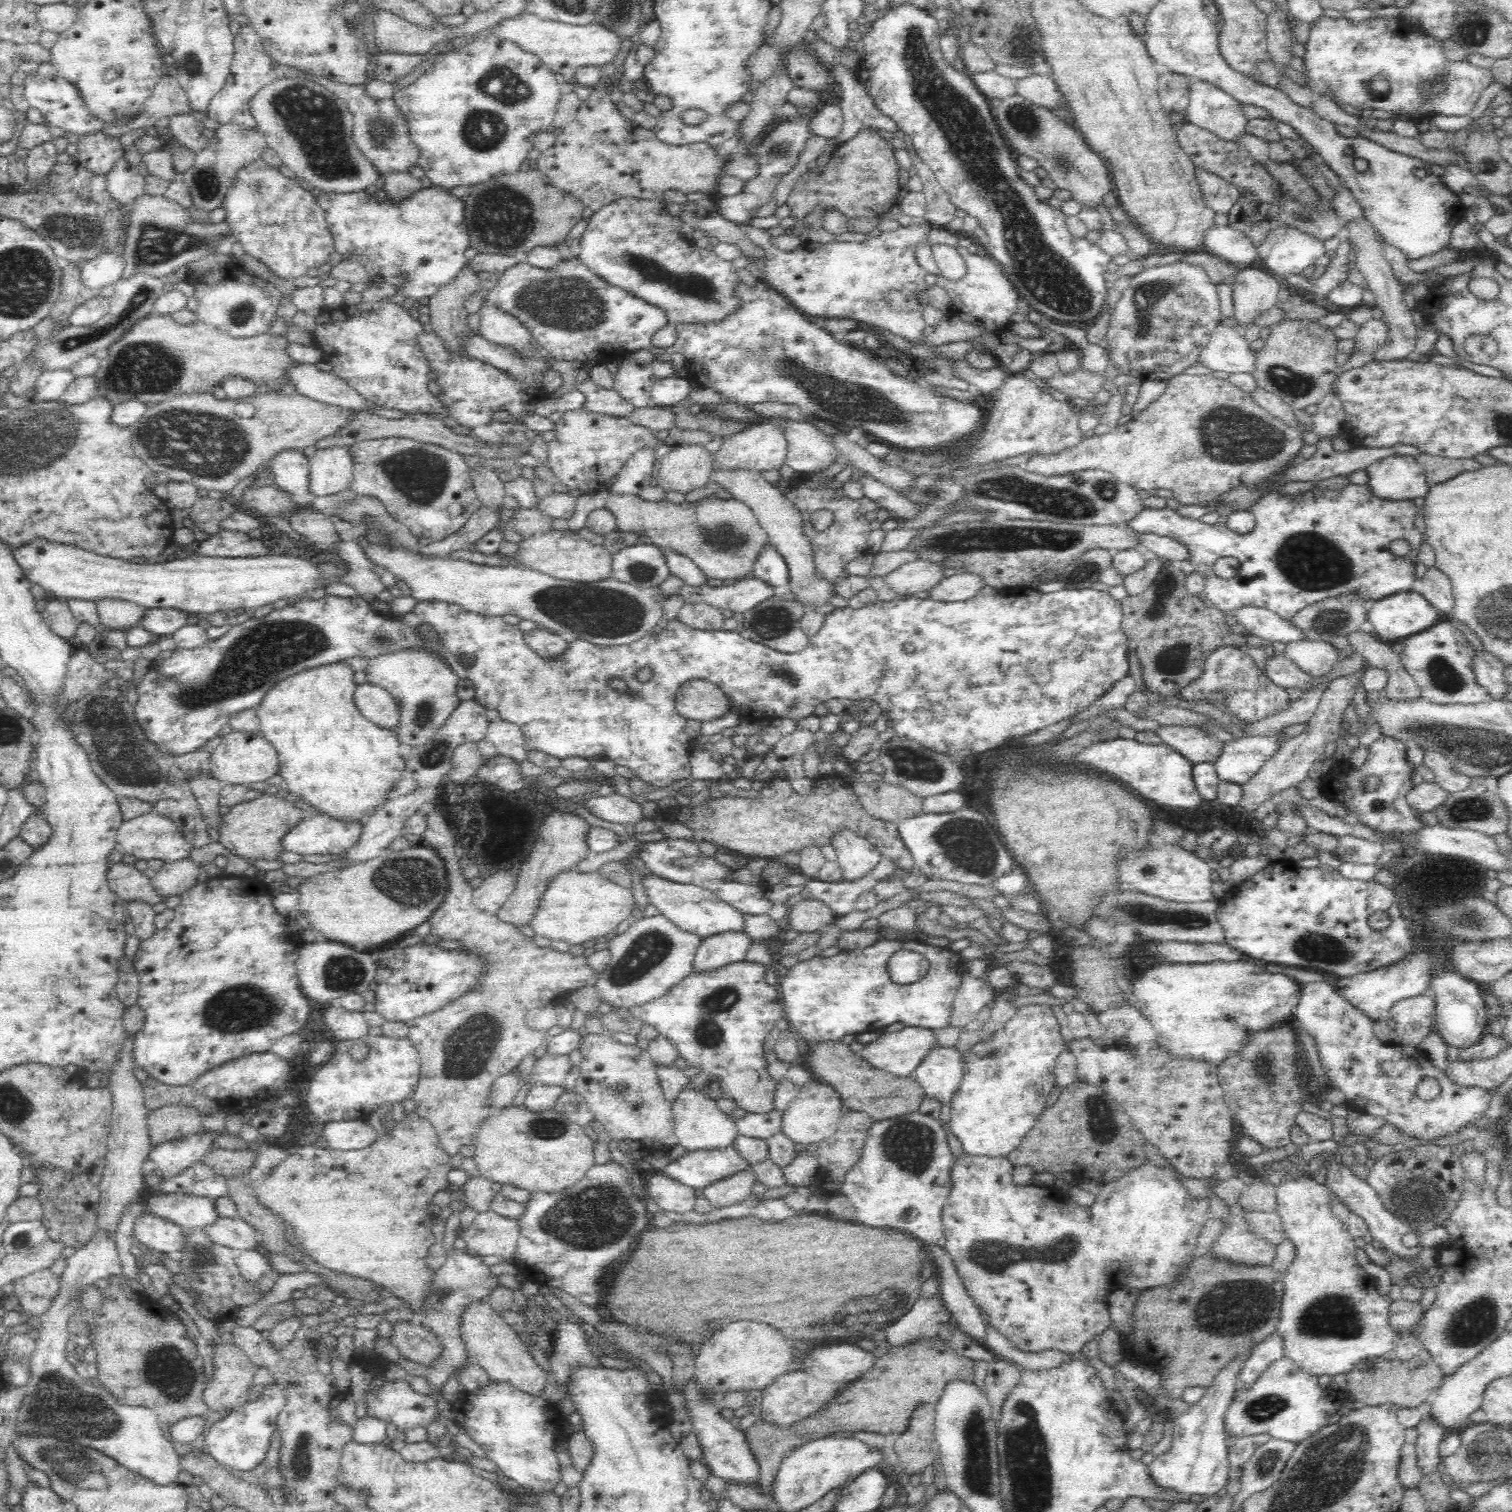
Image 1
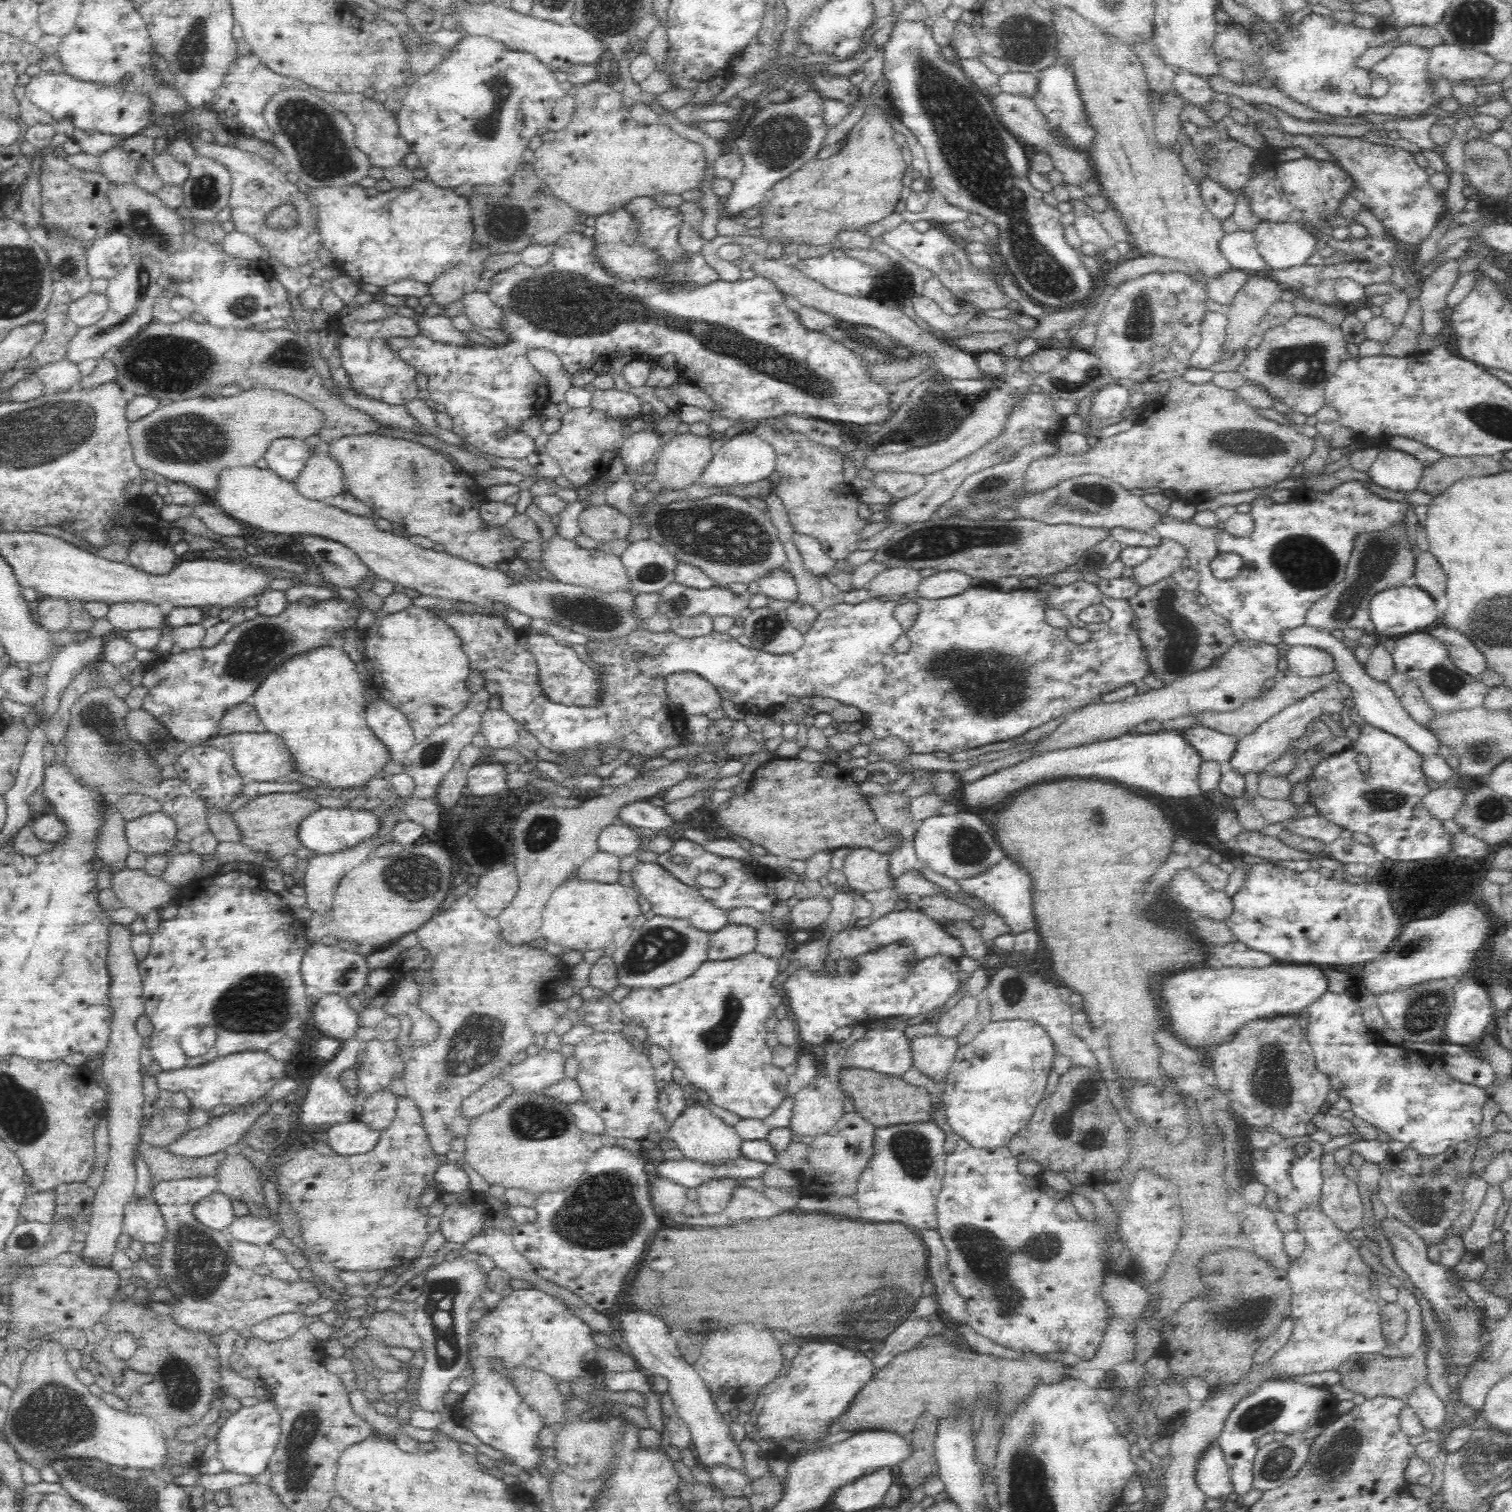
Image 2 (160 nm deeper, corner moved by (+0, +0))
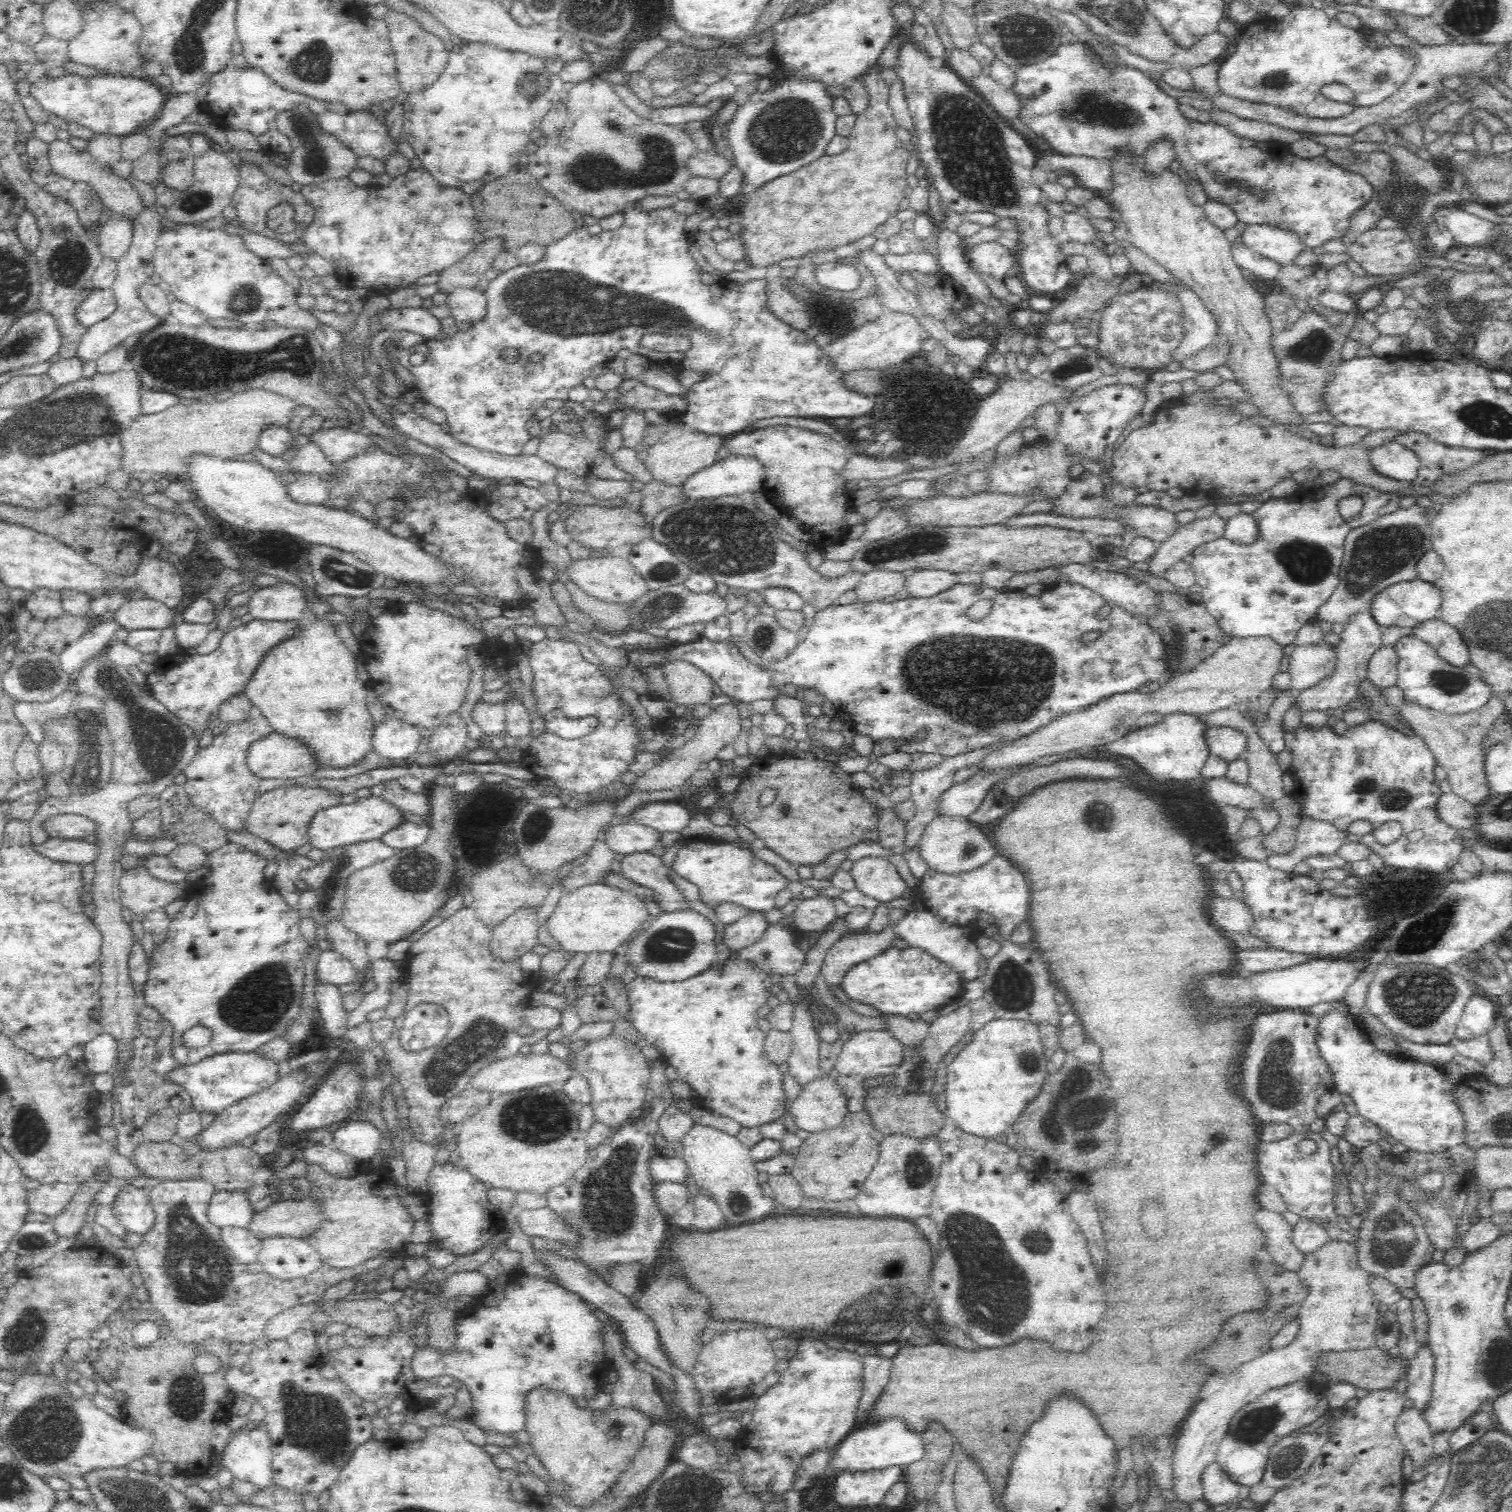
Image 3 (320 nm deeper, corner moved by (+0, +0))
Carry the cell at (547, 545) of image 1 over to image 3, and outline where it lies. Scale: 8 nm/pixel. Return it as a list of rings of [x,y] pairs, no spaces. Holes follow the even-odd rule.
[[[596,555],[593,558],[572,561],[567,568],[567,576],[586,594],[609,603],[630,604],[649,591],[646,579],[640,576],[627,556]]]

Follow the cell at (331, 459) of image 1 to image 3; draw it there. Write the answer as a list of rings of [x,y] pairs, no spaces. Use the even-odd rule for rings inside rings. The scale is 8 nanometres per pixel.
[[[314,473],[298,477],[285,486],[290,501],[300,505],[320,505],[328,496],[324,479]]]

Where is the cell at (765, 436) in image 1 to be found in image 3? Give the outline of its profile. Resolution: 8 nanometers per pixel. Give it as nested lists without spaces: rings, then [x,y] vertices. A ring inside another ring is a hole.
[[[730,455],[690,476],[690,478],[680,486],[682,502],[712,500],[727,496],[739,498],[748,497],[751,493],[761,490],[764,479],[764,467],[762,467],[760,461],[756,461],[754,457]]]

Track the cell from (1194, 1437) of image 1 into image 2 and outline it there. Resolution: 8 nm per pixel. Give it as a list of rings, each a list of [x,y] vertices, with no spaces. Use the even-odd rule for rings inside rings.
[[[1214,1443],[1203,1454],[1196,1469],[1195,1479],[1198,1488],[1207,1498],[1220,1499],[1235,1492],[1219,1443]]]

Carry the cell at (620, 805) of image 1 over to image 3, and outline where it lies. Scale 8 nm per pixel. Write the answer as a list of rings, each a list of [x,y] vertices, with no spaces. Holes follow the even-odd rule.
[[[654,802],[638,808],[630,819],[657,830],[658,832],[682,832],[693,814],[680,804]]]

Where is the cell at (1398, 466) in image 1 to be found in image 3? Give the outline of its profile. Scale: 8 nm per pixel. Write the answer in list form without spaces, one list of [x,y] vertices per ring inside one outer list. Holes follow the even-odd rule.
[[[1397,440],[1383,443],[1369,452],[1371,465],[1394,480],[1414,481],[1419,467],[1418,455]]]

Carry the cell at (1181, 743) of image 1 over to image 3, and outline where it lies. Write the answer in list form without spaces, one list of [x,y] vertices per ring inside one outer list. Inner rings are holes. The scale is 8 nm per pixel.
[[[1229,726],[1210,727],[1206,731],[1210,755],[1218,756],[1230,763],[1242,758],[1247,752],[1248,740],[1244,732]]]

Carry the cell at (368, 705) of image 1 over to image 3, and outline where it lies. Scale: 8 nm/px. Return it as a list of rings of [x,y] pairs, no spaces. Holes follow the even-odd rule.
[[[386,716],[382,723],[375,726],[373,749],[382,758],[402,760],[402,763],[416,754],[422,738],[418,729],[402,719]]]

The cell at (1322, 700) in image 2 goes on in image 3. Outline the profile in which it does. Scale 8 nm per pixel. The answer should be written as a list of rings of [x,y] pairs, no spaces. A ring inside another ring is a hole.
[[[1362,610],[1348,618],[1348,622],[1344,624],[1343,630],[1338,634],[1340,640],[1334,646],[1337,654],[1334,672],[1316,686],[1296,693],[1301,712],[1336,709],[1339,706],[1348,705],[1351,700],[1359,696],[1360,683],[1367,678],[1368,663],[1372,655],[1383,645],[1381,628],[1369,610]]]

